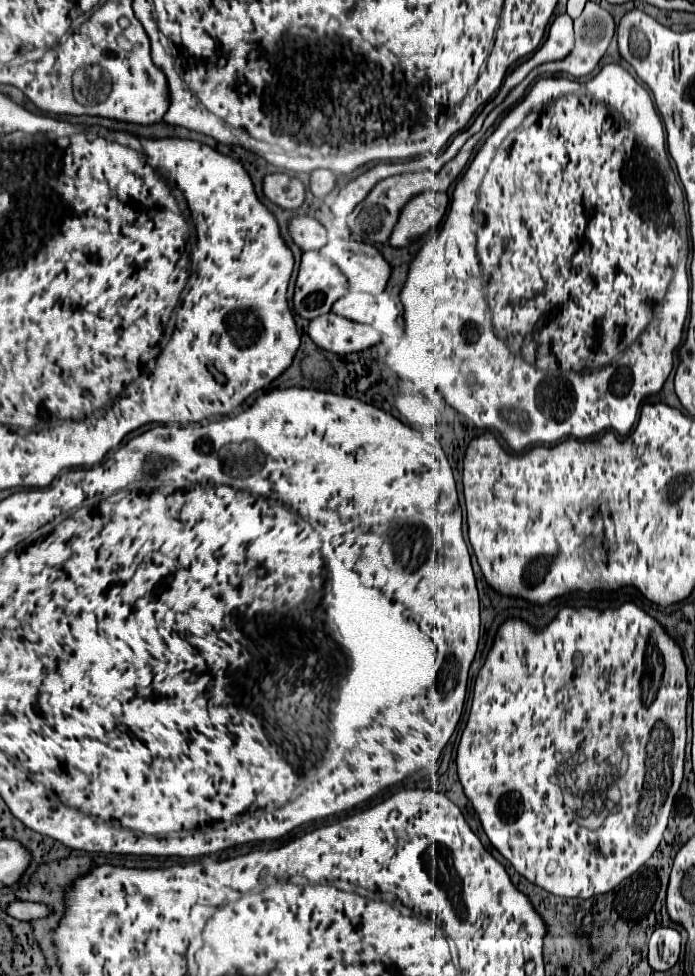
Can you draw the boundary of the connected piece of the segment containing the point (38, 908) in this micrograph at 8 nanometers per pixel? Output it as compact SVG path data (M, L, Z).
M14 901L8 905L8 913L16 919L22 921L34 921L34 919L44 919L52 913L48 905L42 903L30 903L30 901Z

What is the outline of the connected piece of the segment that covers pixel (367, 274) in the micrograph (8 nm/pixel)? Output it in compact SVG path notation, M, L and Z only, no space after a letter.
M334 239L320 249L346 275L348 285L366 293L382 293L390 279L390 265L370 243Z

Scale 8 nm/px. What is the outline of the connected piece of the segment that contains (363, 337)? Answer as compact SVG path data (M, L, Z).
M334 313L316 317L314 321L310 321L308 335L318 347L338 355L358 353L382 341L380 333L372 325L358 325Z

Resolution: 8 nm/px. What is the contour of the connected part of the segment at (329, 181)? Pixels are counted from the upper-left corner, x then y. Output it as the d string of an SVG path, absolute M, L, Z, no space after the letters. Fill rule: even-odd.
M318 169L310 175L310 191L316 197L326 197L336 187L336 175L328 169Z

